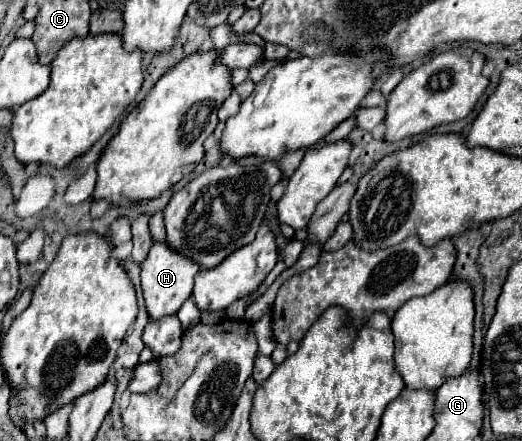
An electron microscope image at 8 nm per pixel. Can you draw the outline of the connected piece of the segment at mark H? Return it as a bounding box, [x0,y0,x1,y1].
[141,241,199,319]

